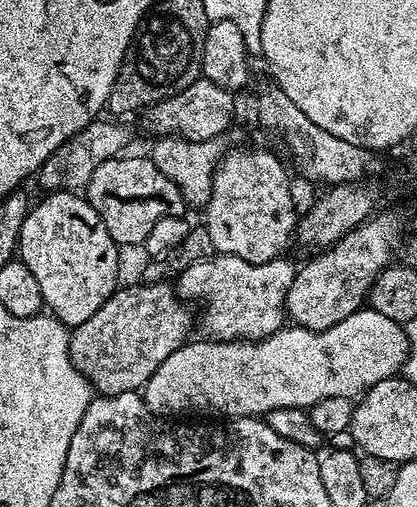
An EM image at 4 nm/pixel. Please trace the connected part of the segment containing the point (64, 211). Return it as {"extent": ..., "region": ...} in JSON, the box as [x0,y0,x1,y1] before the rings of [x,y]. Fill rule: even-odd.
{"extent":[16,191,120,327],"region":[[[54,191],[44,197],[30,214],[23,216],[16,253],[36,278],[43,306],[63,325],[73,327],[96,315],[119,288],[120,247],[85,196],[74,191]]]}

